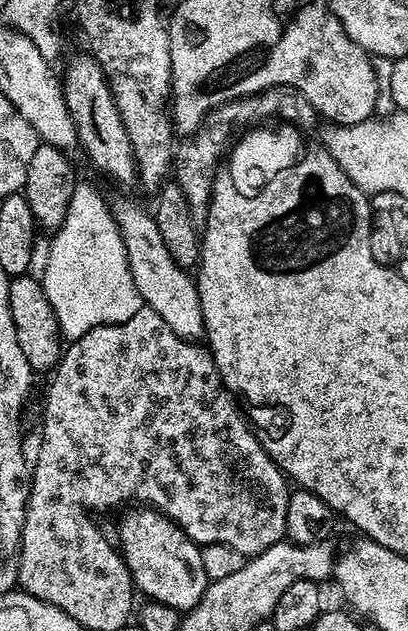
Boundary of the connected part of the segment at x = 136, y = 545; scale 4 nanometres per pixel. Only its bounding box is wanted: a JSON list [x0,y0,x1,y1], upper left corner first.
[118,505,210,613]

